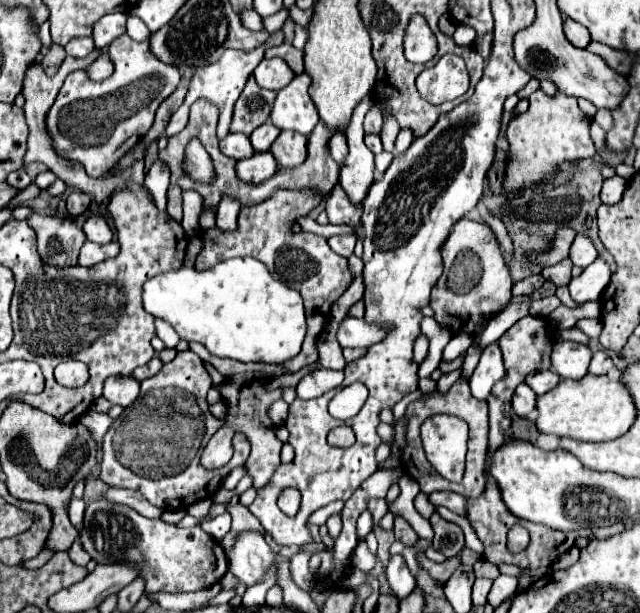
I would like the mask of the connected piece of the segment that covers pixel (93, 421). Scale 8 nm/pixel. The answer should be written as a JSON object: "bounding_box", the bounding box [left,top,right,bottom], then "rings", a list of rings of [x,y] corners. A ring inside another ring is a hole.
{"bounding_box":[80,409,112,445],"rings":[[[88,409],[88,411],[80,417],[80,421],[92,431],[92,435],[94,435],[94,439],[96,439],[98,445],[102,443],[102,437],[106,435],[108,427],[112,425],[112,417],[110,417],[110,415],[106,415],[106,413],[96,413],[96,411],[92,411],[92,409]]]}

